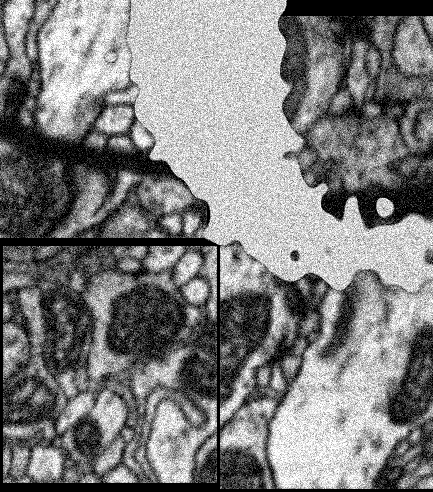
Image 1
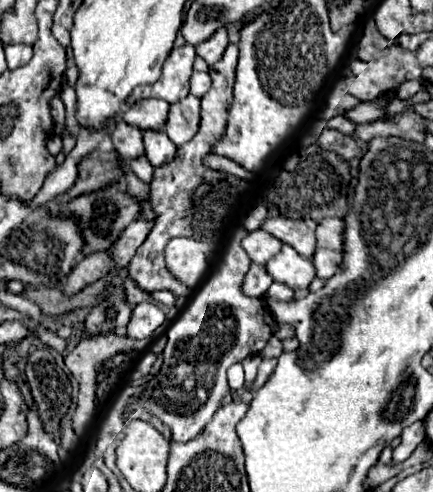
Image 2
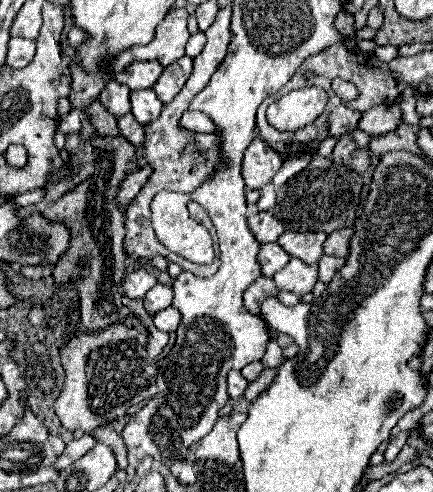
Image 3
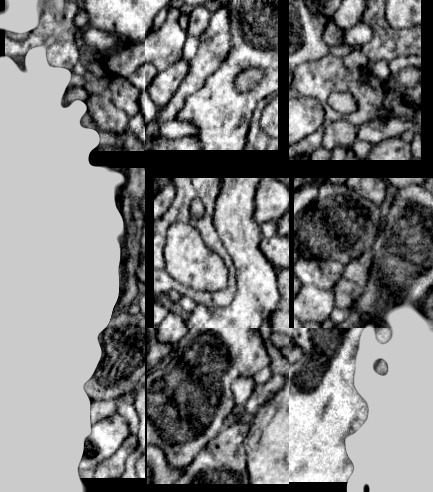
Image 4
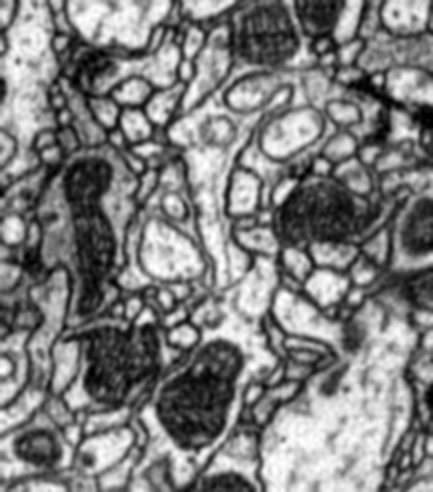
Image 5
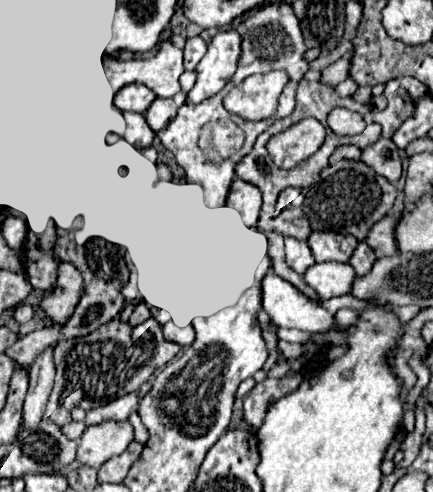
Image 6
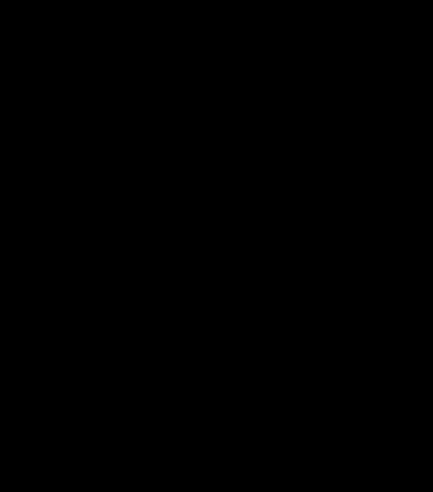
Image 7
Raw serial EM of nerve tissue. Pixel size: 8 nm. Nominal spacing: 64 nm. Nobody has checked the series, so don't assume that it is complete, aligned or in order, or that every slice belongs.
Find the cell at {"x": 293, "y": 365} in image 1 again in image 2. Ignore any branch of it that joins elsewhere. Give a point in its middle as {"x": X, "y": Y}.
{"x": 266, "y": 370}

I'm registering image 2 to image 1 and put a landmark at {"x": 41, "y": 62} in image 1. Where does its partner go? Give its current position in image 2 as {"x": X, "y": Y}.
{"x": 72, "y": 47}

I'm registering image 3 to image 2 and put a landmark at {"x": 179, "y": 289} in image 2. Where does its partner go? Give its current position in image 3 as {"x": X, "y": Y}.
{"x": 170, "y": 249}

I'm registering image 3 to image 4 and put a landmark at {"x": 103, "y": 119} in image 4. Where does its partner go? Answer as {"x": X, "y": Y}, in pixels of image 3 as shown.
{"x": 93, "y": 116}

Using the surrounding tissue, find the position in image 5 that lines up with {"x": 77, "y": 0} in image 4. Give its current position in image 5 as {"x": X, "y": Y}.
{"x": 58, "y": 17}

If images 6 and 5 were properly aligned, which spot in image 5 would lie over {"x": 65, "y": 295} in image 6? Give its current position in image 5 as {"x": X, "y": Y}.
{"x": 62, "y": 288}

